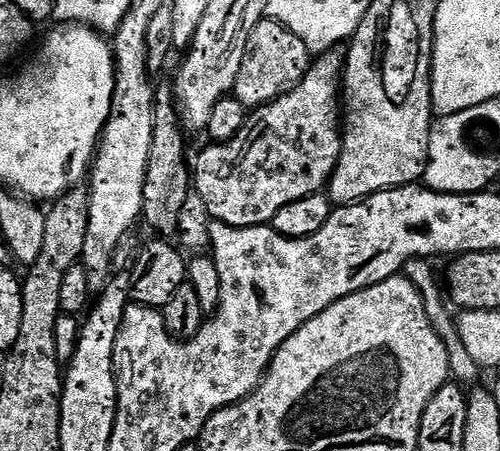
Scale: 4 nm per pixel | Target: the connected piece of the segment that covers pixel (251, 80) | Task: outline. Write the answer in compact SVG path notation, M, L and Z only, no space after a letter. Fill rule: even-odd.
M264 17L247 37L247 51L241 60L241 72L237 72L233 97L248 108L263 106L302 80L312 61L312 51L298 36L274 18Z

